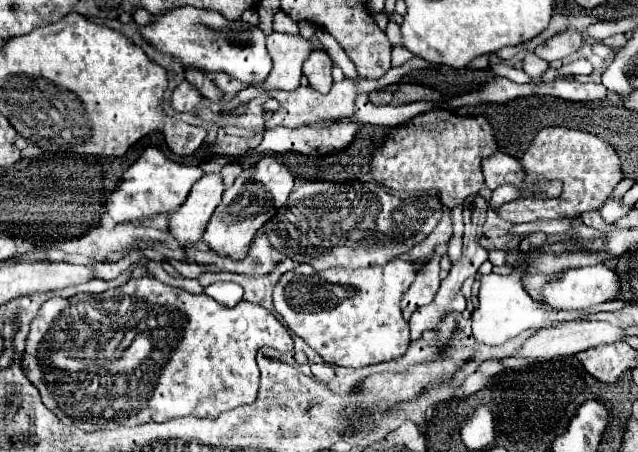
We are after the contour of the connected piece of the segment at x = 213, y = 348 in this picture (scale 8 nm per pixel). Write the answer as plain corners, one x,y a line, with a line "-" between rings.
152,276
142,278
130,278
126,284
118,288
110,288
100,294
78,294
72,298
52,298
48,300
42,310
38,312
36,320
32,322
28,340
26,340
26,356
22,360
22,368
26,378
38,388
42,402
48,410
52,410
62,424
72,424
76,428
82,428
84,432
98,432
108,430
112,426
138,426
146,422
166,422
178,416
196,416
196,418
218,418
222,412
234,410
244,404
252,404
258,392
258,364
256,364
256,348
260,346
272,346
276,350
292,350
294,342
288,334
288,330
262,306
252,302
240,302
234,308
226,308
218,304
214,298
206,294
190,294
180,288
172,288
162,284
160,280

